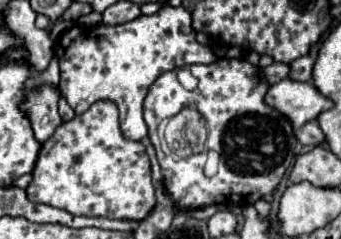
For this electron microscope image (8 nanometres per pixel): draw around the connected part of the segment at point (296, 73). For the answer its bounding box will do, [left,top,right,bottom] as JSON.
[289,56,315,82]

